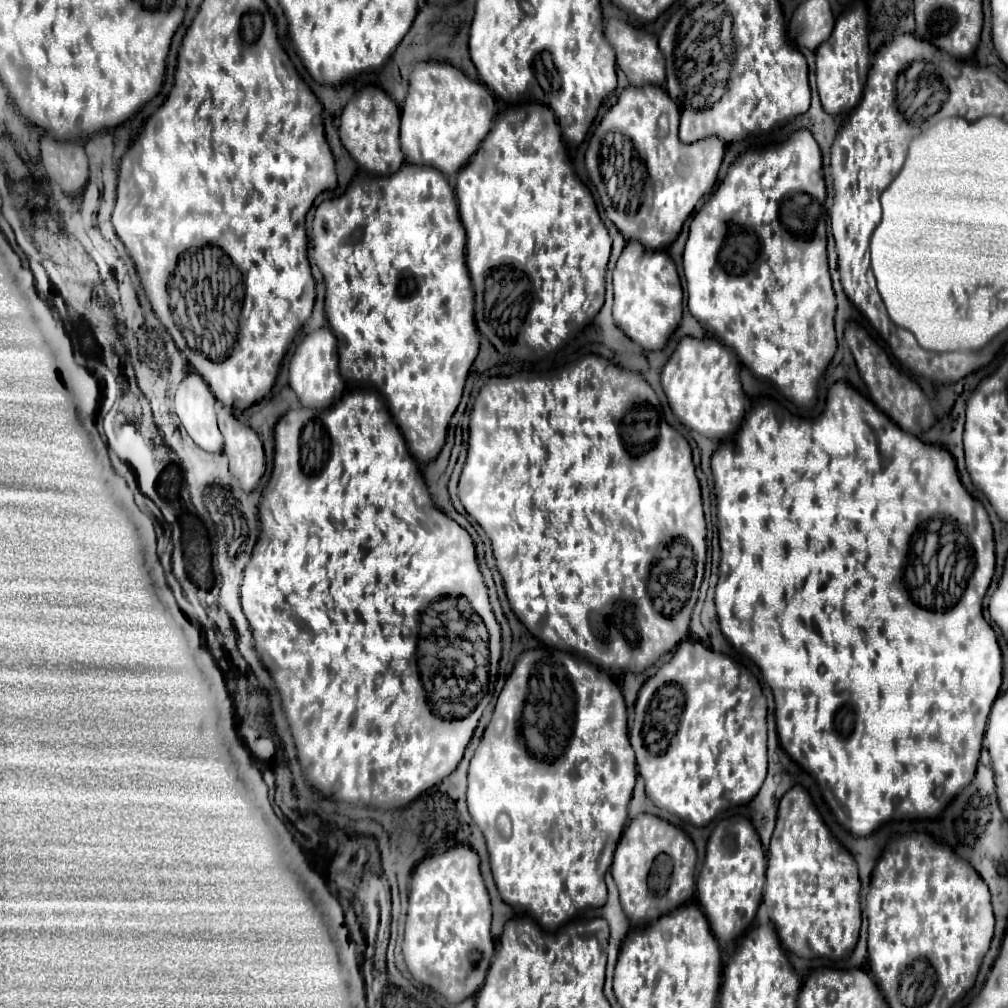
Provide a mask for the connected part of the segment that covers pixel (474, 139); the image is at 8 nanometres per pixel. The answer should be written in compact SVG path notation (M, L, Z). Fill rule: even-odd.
M416 64L402 104L402 152L412 164L432 166L446 176L454 174L470 160L490 132L494 114L496 102L482 82L468 78L452 64Z

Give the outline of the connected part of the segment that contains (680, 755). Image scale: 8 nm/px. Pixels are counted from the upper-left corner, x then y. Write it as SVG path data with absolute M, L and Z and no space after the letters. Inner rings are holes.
M698 640L680 642L676 646L672 660L664 664L652 678L648 678L640 688L634 713L634 722L630 728L630 743L636 752L638 772L646 782L646 794L658 808L668 810L694 826L706 826L720 810L732 804L750 802L758 794L768 771L767 701L758 684L758 678L750 674L742 664L732 660L730 656L714 652Z

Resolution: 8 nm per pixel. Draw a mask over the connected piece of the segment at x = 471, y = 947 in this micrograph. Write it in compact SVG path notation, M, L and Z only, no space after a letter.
M458 844L438 856L424 858L416 866L412 884L410 884L408 918L406 918L406 932L404 932L404 946L402 946L406 966L418 982L442 994L450 1004L458 1004L480 990L494 954L494 940L490 934L492 908L490 908L488 890L484 886L478 864L480 864L478 854L472 848Z

